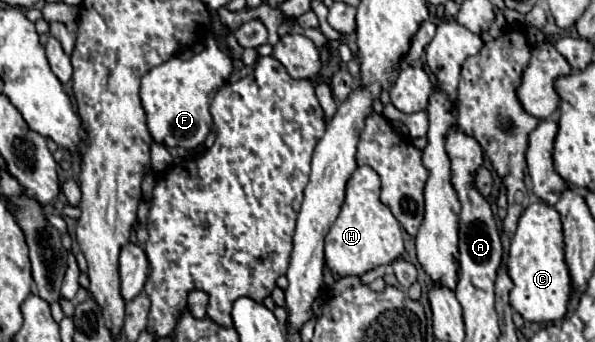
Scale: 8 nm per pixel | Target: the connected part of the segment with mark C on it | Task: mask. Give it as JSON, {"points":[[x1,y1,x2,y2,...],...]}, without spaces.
{"points":[[531,203,523,211,517,231,511,239,507,267,515,285,509,293,511,307,519,311,525,321,549,323,559,321,567,315,573,287,569,267,565,263,561,215,553,207,543,203]]}

